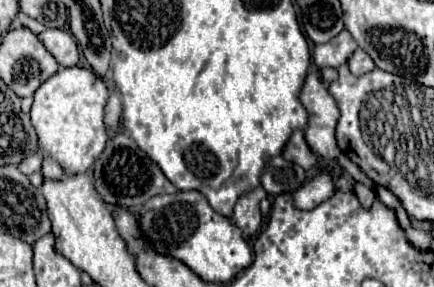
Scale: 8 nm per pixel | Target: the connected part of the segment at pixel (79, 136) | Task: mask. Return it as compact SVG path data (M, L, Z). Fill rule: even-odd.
M80 66L60 68L34 92L30 116L38 134L38 142L64 168L66 174L82 174L90 170L94 160L102 154L108 140L102 122L106 100L108 88L102 78Z

